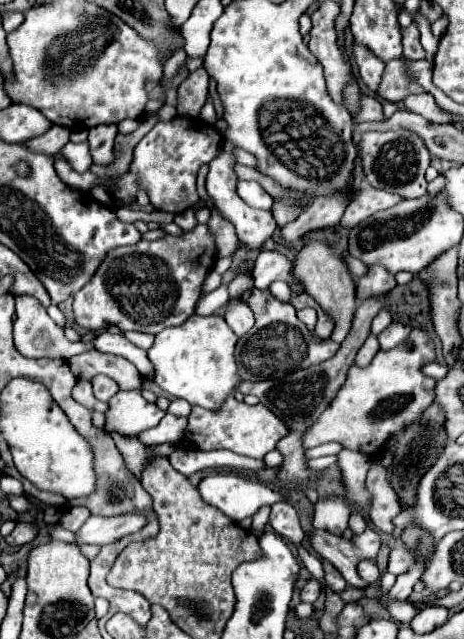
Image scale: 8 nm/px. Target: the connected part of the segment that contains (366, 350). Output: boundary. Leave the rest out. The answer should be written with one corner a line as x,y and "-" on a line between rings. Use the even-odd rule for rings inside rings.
369,335
355,357
355,364
360,367
368,366
376,353
380,350
378,339
374,335

